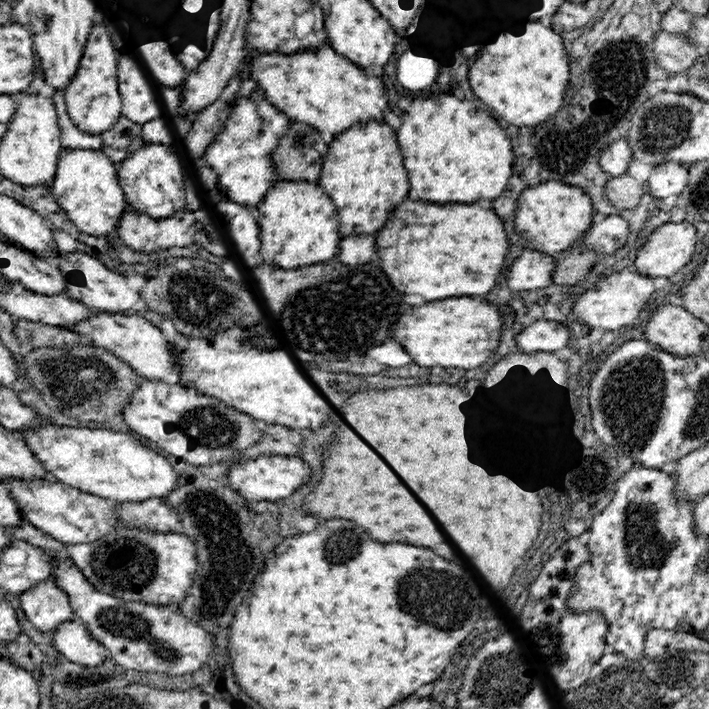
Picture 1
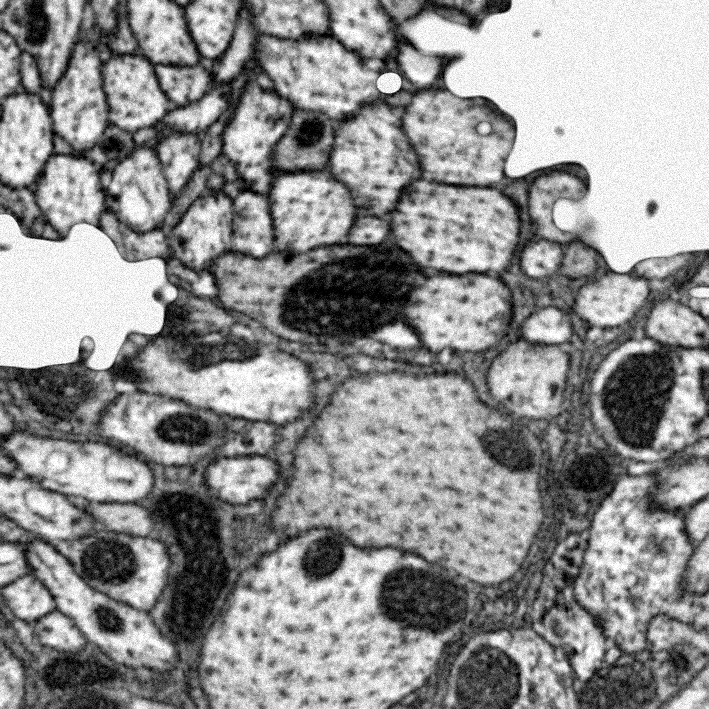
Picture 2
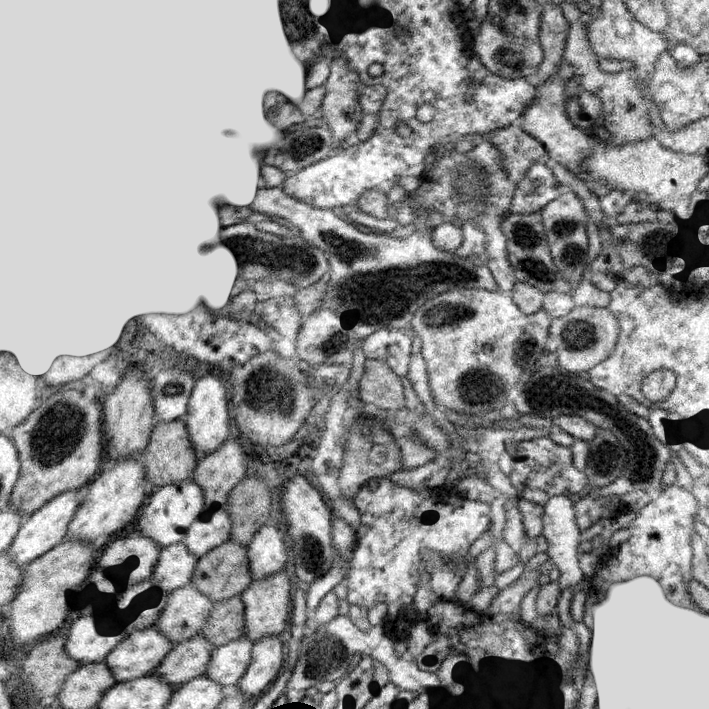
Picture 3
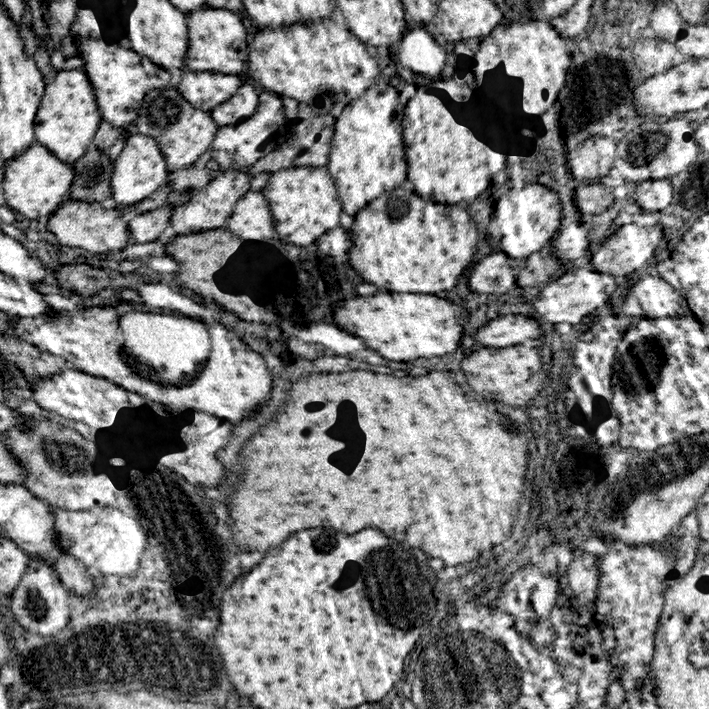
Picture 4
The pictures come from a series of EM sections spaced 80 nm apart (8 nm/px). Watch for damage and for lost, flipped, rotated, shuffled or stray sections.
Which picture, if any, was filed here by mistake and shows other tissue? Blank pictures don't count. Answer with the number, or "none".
3

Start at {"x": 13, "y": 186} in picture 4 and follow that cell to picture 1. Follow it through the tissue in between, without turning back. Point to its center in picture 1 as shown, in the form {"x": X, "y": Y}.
{"x": 87, "y": 184}

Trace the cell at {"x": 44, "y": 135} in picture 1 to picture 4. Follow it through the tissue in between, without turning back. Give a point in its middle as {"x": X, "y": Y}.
{"x": 15, "y": 105}

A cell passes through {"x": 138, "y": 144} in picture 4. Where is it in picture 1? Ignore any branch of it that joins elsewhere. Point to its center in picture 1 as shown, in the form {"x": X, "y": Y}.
{"x": 151, "y": 178}

